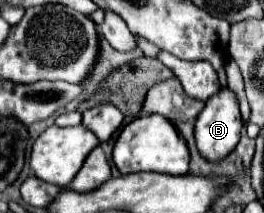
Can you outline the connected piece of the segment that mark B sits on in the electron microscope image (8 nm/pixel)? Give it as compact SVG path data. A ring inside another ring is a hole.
M221 88L217 96L205 102L205 110L195 122L195 140L201 156L207 160L227 156L237 146L241 128L239 100L229 88Z

